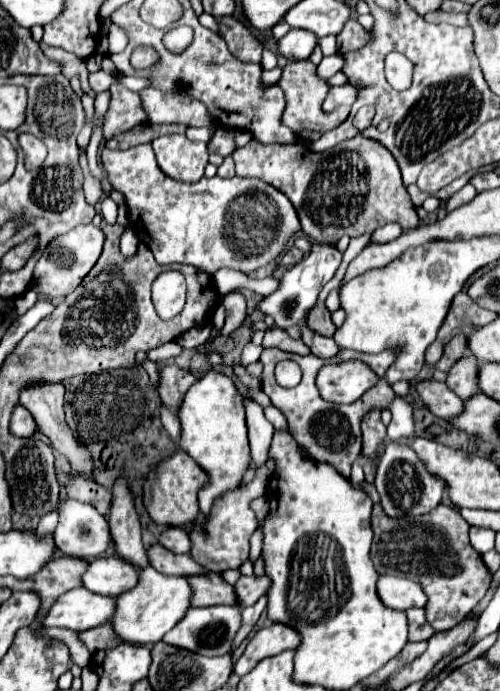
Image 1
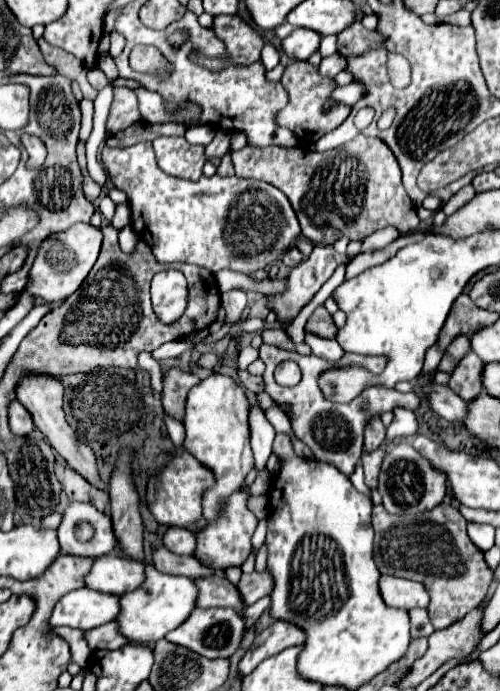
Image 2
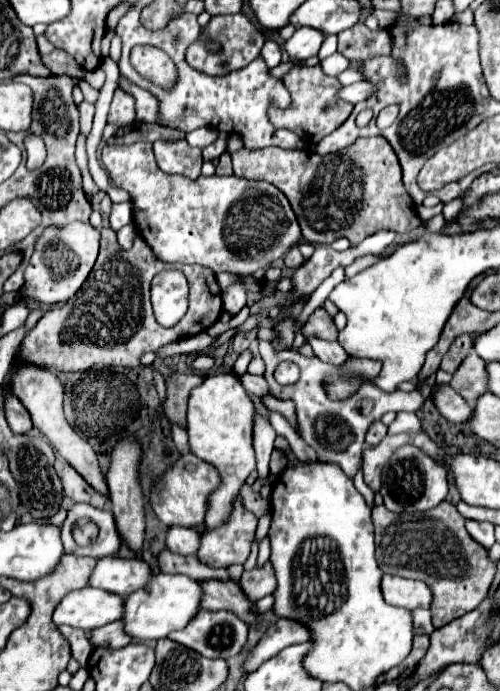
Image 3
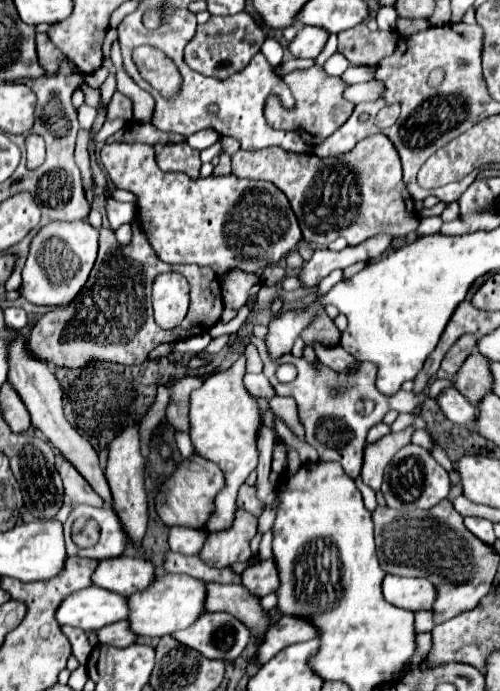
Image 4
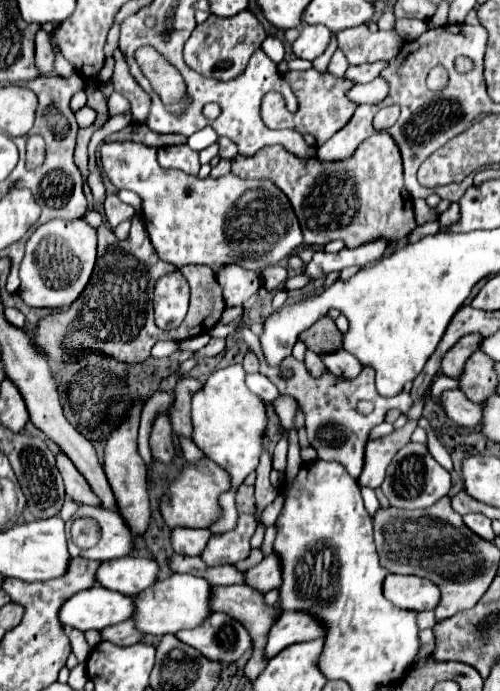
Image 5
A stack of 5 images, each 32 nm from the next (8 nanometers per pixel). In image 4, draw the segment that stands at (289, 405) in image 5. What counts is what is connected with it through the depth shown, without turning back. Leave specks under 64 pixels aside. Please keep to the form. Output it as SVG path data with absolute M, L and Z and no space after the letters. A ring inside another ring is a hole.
M272 396L270 400L268 400L268 404L270 404L270 410L276 414L276 416L280 416L292 430L296 430L298 432L298 428L300 428L300 422L298 422L298 412L296 412L296 404L294 404L294 400L292 398L280 398L280 396Z

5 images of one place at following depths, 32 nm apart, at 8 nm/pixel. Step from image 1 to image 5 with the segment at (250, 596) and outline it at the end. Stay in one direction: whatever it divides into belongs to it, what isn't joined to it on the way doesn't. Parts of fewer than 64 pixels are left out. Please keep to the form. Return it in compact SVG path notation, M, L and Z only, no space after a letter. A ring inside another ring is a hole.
M270 554L260 564L252 566L250 570L244 572L244 584L258 590L260 594L280 588L280 582L282 582L282 572L280 572L278 558L274 554Z

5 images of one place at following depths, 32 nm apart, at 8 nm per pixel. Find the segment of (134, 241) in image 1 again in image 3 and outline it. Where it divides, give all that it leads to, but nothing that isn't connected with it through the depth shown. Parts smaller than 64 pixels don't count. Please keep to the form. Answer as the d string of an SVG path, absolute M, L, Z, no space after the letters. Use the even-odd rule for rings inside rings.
M132 224L120 228L118 230L118 242L120 242L120 246L126 248L126 250L130 250L132 248L132 242L134 242L134 236L136 236L136 232L134 232L134 226Z

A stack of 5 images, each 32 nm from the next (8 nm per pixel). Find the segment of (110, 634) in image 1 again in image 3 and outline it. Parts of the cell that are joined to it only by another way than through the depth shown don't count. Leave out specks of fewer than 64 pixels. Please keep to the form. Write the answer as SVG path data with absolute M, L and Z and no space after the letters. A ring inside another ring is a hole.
M122 620L92 630L88 634L88 640L94 648L124 648L130 644L130 636L122 632Z

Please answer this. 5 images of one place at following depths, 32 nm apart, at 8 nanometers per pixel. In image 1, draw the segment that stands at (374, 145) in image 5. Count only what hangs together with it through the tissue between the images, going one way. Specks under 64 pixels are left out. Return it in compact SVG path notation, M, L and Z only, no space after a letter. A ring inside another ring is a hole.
M358 134L356 138L344 140L326 152L312 152L308 146L300 142L298 144L262 144L252 138L246 146L234 152L234 162L236 162L238 176L258 178L266 184L272 184L280 192L284 192L300 216L302 230L314 242L336 244L344 234L354 238L364 232L374 232L376 228L382 228L388 222L400 222L404 230L416 228L420 224L414 204L402 184L400 170L394 156L390 156L390 152L386 152L386 148L382 148L376 140L364 138L362 134Z

